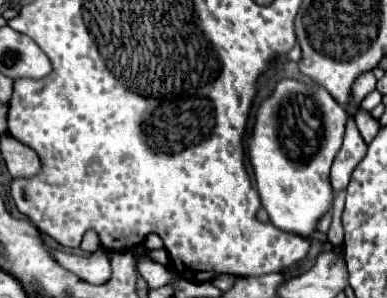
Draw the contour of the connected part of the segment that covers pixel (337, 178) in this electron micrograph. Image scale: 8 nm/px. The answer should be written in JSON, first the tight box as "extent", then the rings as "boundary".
{"extent":[331,119,367,193],"boundary":[[[349,119],[347,131],[345,131],[345,141],[331,167],[331,187],[335,193],[349,185],[349,177],[351,177],[353,169],[357,167],[357,163],[363,159],[365,151],[367,151],[367,145],[355,127],[355,121]]]}

